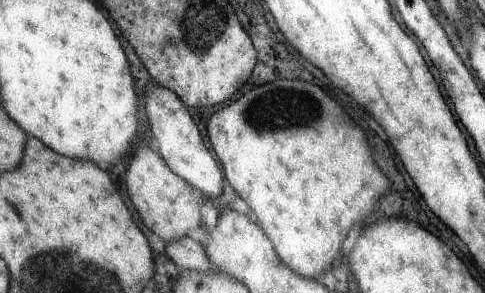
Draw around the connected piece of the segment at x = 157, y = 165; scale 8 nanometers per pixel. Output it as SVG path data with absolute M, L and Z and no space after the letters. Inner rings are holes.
M146 144L138 148L128 168L128 194L132 204L136 206L142 222L150 226L150 230L160 236L167 244L171 240L188 235L190 230L200 226L200 204L192 194L188 181L184 182L167 165L166 160L156 152L152 152Z

